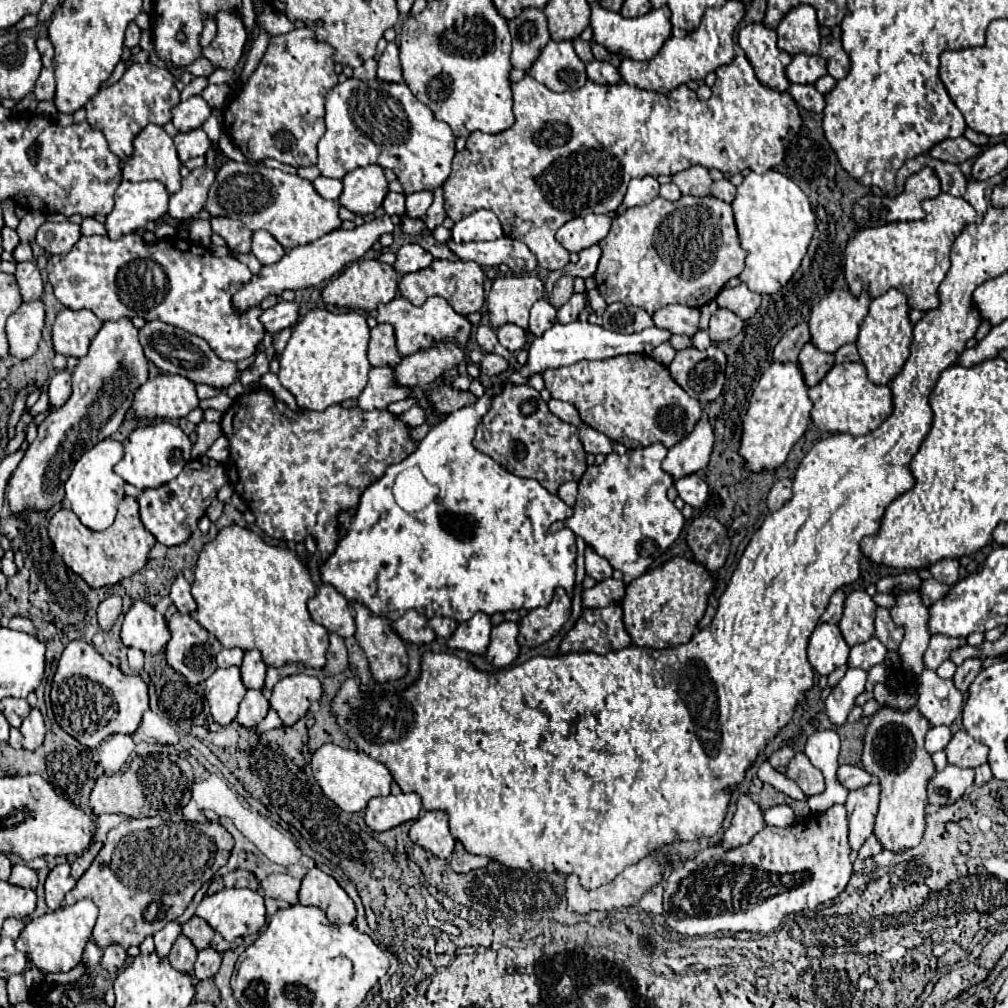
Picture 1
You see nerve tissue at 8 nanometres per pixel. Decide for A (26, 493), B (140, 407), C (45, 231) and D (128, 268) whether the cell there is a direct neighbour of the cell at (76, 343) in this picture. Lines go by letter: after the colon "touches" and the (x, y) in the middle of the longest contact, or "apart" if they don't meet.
A: touches (91, 341)
B: apart
C: apart
D: touches (88, 309)

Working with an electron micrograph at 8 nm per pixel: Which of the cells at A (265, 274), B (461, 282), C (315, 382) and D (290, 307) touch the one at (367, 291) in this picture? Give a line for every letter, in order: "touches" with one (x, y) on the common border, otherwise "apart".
A: touches (348, 264)
B: touches (397, 285)
C: touches (352, 309)
D: apart

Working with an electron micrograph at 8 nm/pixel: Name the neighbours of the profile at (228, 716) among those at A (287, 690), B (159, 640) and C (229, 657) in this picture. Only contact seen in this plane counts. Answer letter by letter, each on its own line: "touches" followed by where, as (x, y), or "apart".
A: apart
B: apart
C: touches (228, 667)

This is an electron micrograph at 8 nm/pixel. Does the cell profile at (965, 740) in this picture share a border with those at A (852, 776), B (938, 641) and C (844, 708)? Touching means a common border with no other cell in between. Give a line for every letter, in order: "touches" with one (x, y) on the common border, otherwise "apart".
A: apart
B: apart
C: apart

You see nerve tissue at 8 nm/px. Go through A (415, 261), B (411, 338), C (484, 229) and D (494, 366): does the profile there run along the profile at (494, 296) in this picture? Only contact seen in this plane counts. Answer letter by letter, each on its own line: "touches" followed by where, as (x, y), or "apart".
A: apart
B: apart
C: apart
D: apart

